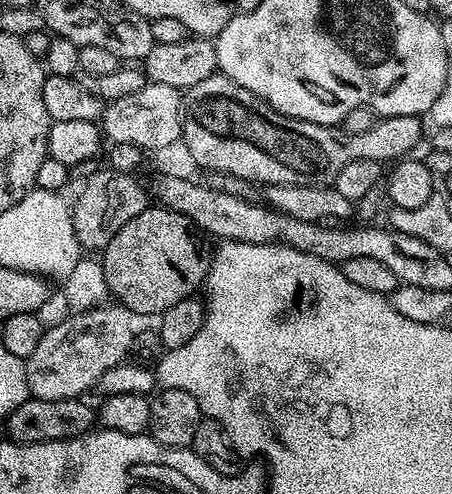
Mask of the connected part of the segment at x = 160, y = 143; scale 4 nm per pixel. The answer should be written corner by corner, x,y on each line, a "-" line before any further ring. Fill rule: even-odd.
146,83
139,91
126,95
124,99
108,102
99,122
100,131
112,144
131,143
144,151
150,149
165,149
168,145
181,141
181,95
182,90
175,87
163,87

